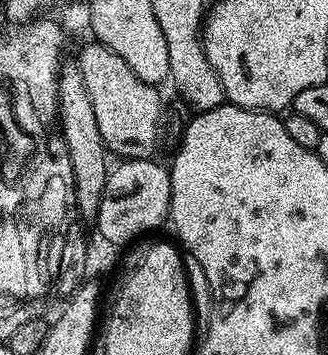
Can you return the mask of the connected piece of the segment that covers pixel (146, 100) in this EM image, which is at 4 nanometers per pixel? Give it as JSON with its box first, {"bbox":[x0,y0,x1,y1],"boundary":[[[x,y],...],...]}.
{"bbox":[78,41,164,160],"boundary":[[[89,41],[81,49],[78,66],[82,81],[86,81],[86,93],[90,93],[90,105],[94,105],[94,121],[98,121],[98,133],[102,133],[105,148],[120,155],[116,157],[121,160],[153,158],[160,143],[160,118],[164,115],[156,92],[159,90],[138,78],[118,53],[95,41]]]}

